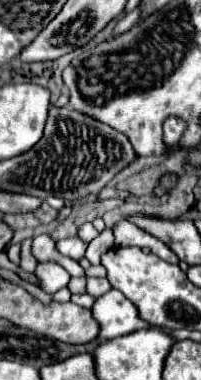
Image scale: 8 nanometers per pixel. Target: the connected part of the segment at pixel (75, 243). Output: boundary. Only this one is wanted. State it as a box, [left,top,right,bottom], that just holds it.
[56,238,86,260]

